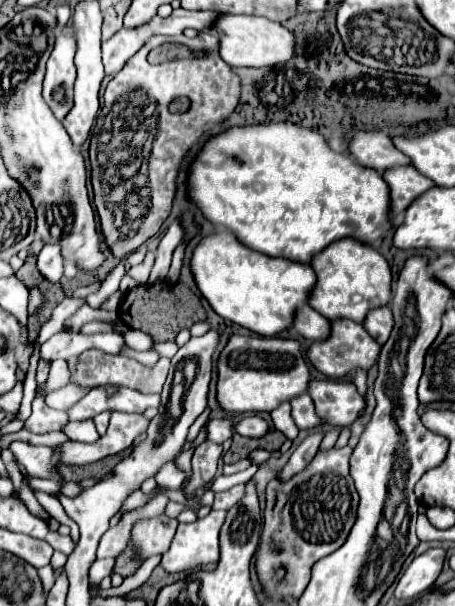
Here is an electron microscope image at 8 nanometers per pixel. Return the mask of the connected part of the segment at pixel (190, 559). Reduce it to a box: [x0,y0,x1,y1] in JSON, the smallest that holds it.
[161,511,225,573]

